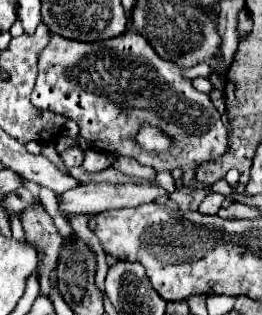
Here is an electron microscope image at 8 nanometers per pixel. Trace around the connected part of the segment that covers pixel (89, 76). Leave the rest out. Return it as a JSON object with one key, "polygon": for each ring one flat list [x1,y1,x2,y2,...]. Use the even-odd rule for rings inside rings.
{"polygon":[[132,30,104,42,76,42,58,34,50,34,50,42,38,54,38,78,32,92,32,104,40,110,50,110,54,114,74,120,80,128,80,136,84,136,88,144,102,152,136,158,142,166,152,166,156,172,182,168,182,180,192,190,194,168,198,164,216,160,226,152,226,128,220,120,218,110,212,106,208,94,194,90,192,82,182,76,182,70,178,66,172,66,172,62,162,62,162,58,156,58,152,46,148,46,148,42,144,42,144,38,140,38,140,34],[142,124,162,130,168,138,172,138,172,146,162,154,150,154,144,148,140,148,138,142,134,142,132,138,138,134]]}

